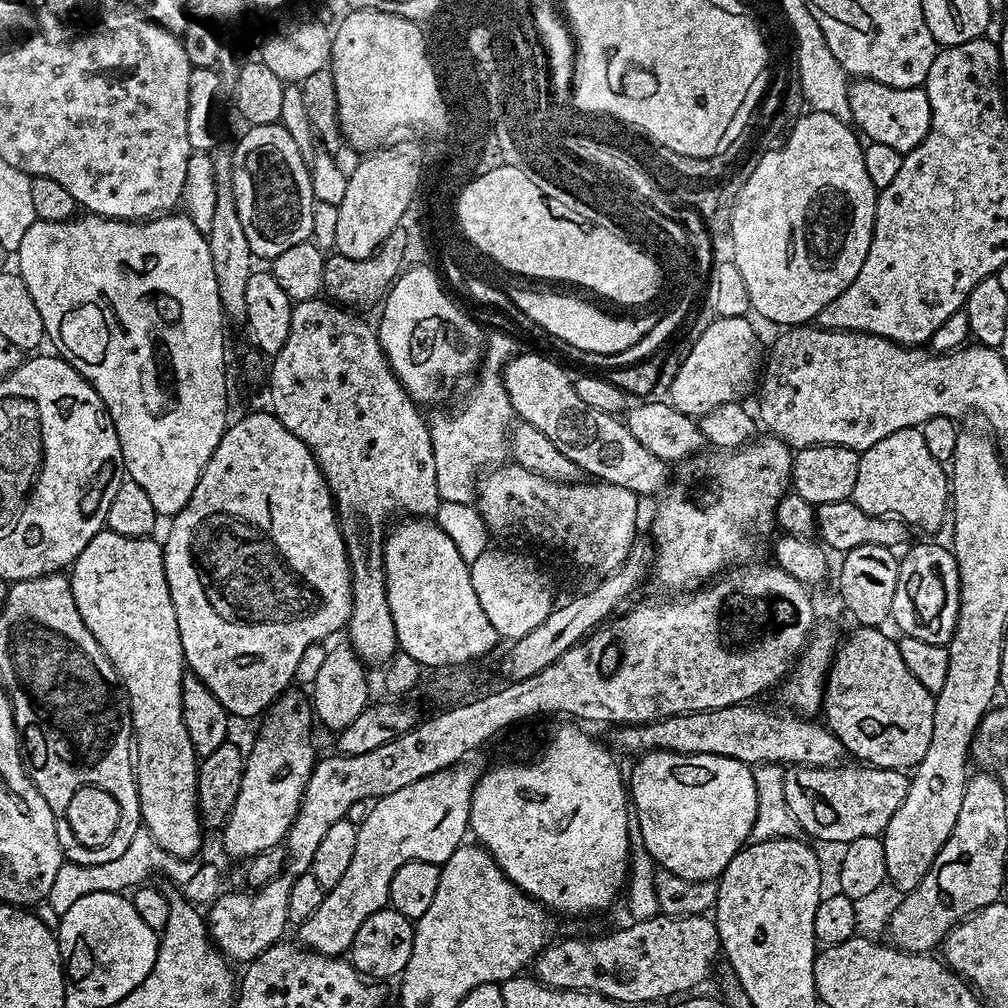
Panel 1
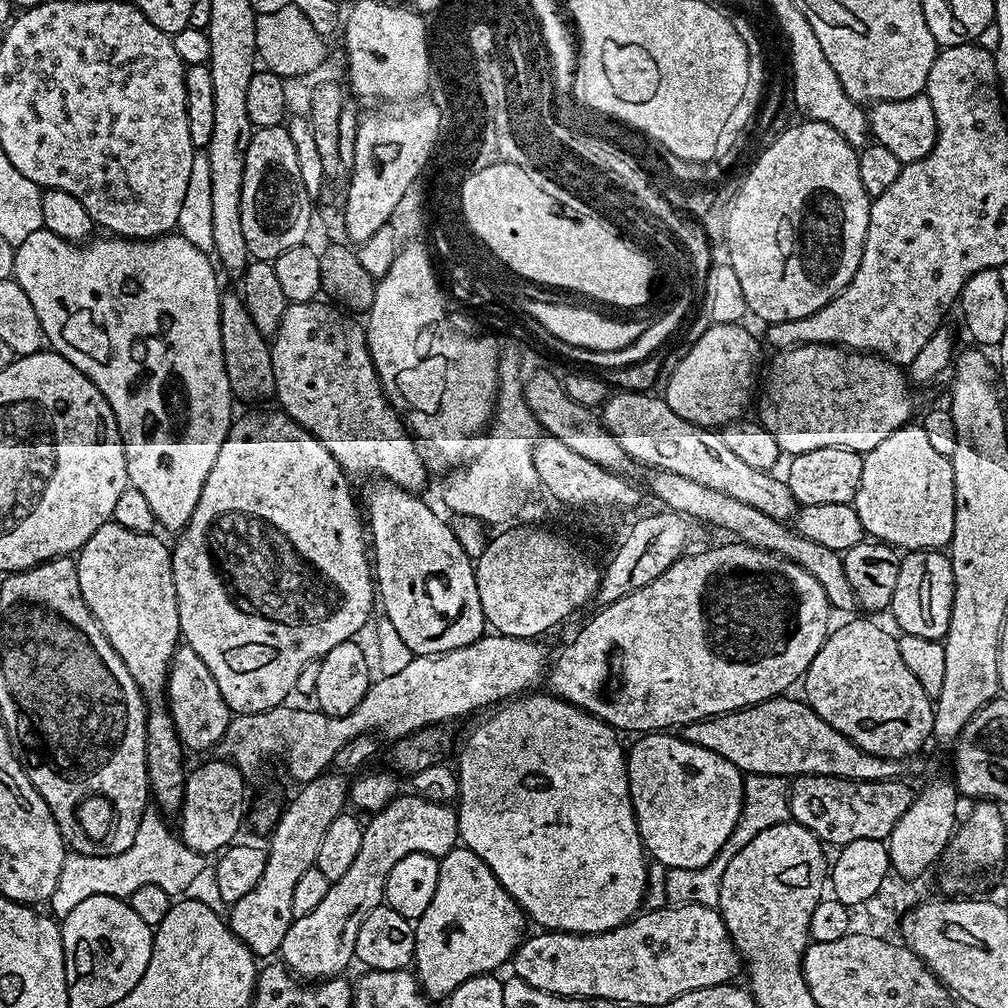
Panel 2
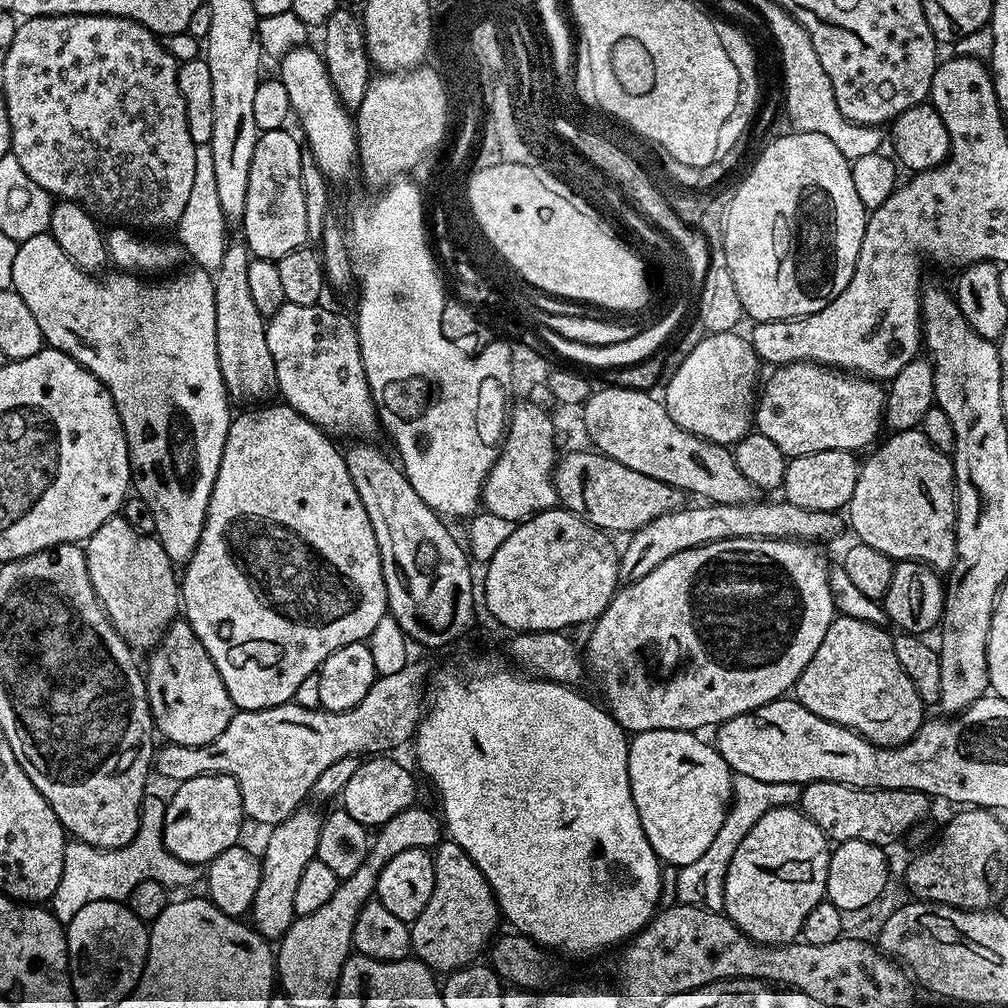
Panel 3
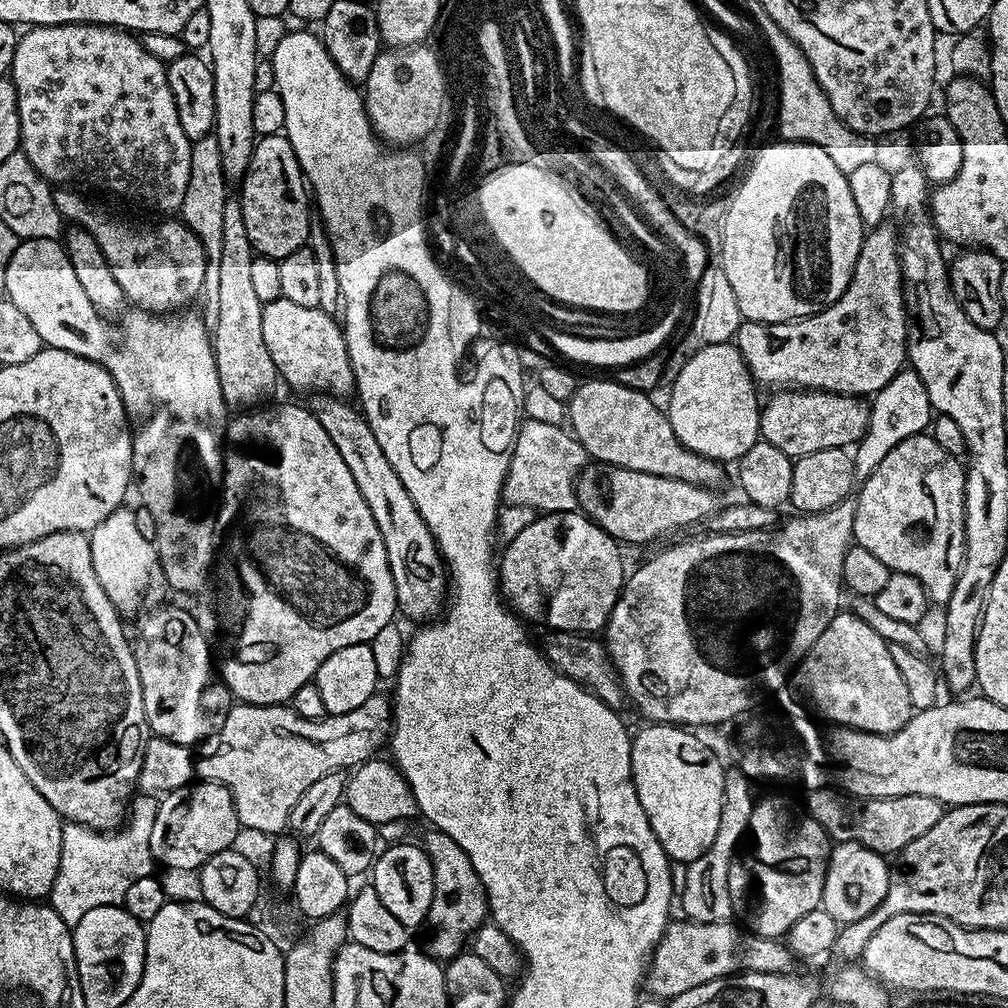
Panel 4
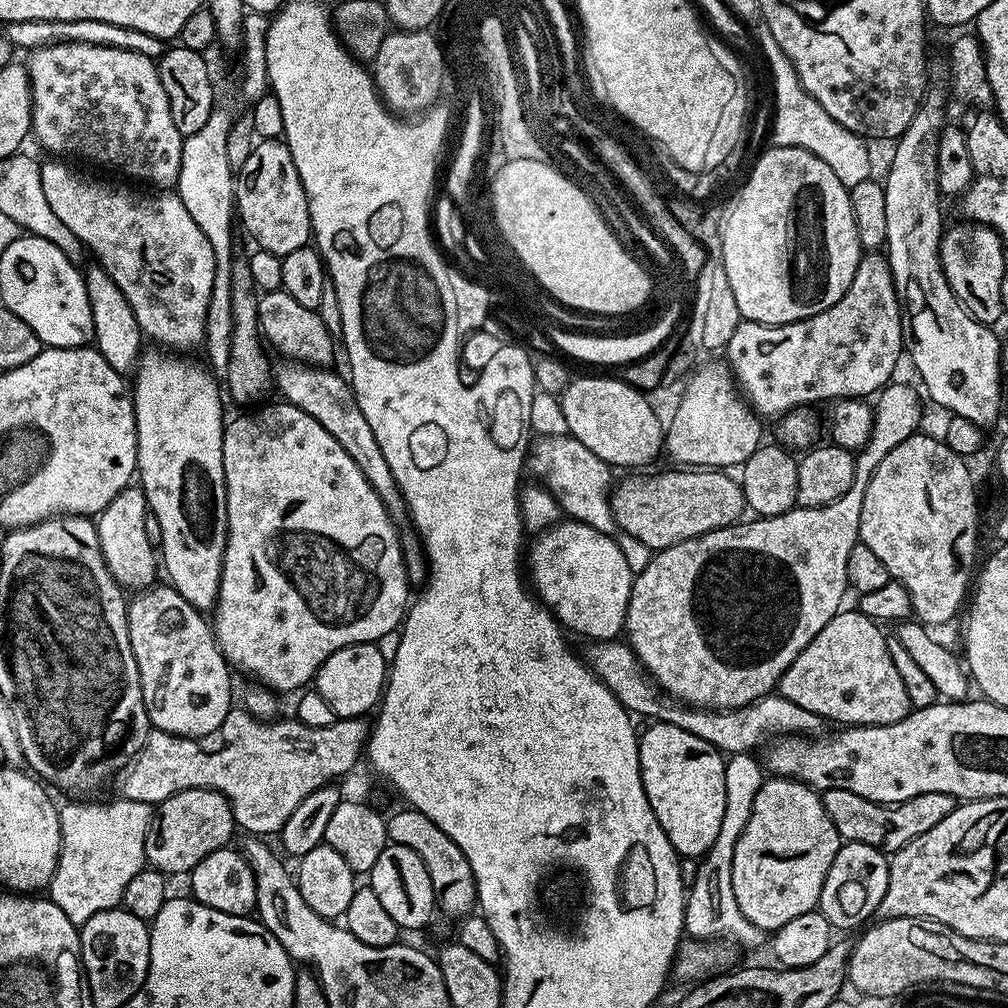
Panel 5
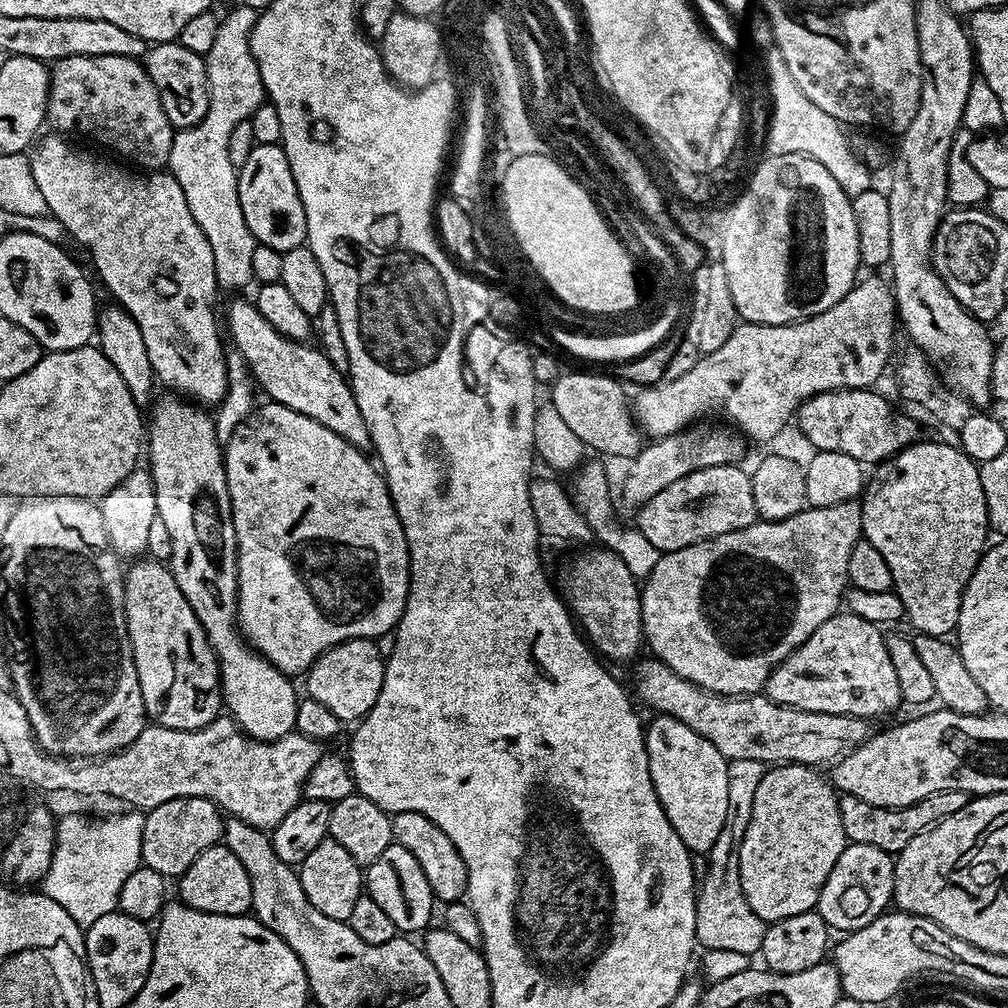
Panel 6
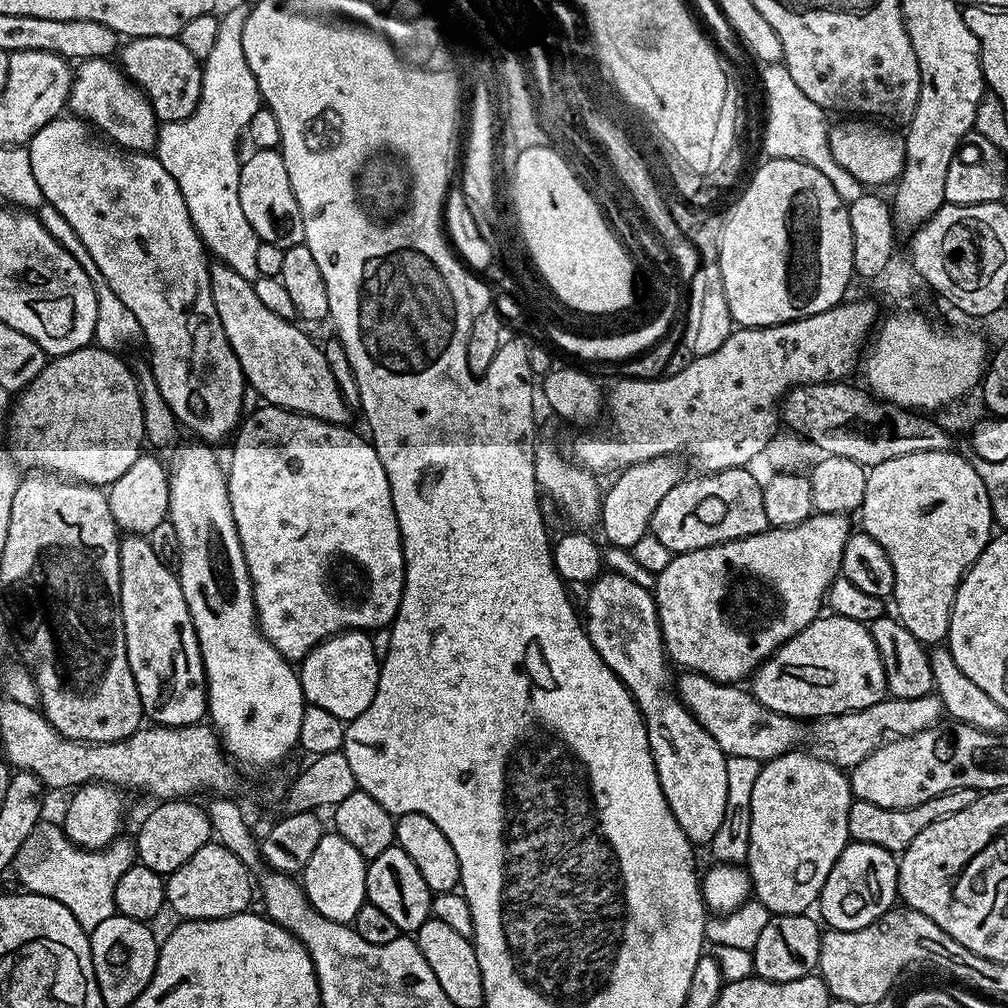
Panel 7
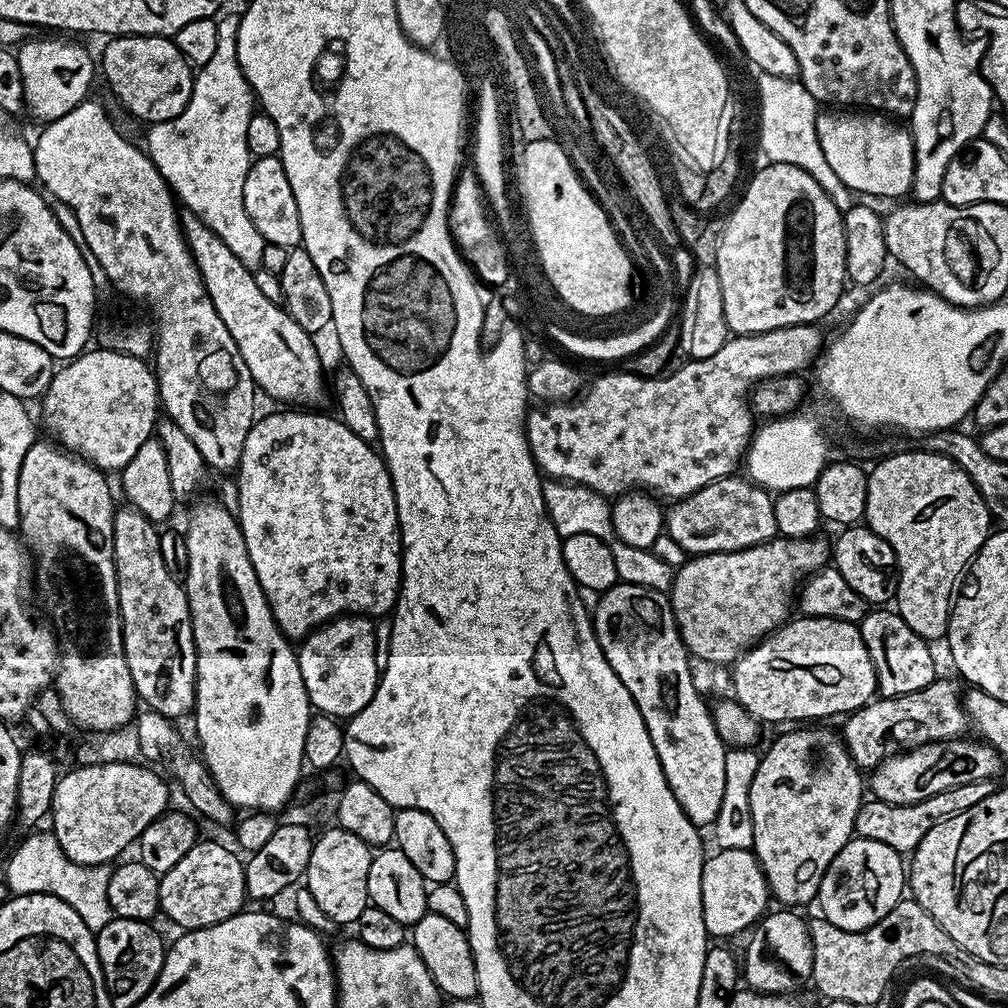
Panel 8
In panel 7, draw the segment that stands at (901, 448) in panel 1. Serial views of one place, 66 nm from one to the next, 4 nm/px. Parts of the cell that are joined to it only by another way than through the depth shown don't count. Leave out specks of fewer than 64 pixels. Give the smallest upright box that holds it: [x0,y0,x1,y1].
[858,450,994,646]

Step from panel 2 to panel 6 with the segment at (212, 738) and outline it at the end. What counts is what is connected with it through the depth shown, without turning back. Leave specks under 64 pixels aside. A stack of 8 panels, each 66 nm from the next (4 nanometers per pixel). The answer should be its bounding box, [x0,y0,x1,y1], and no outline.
[124,558,222,730]

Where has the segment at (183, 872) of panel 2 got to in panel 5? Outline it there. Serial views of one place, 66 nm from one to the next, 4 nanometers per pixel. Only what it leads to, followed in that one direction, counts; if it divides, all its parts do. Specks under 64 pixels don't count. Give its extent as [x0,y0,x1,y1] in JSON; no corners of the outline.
[46,799,153,926]

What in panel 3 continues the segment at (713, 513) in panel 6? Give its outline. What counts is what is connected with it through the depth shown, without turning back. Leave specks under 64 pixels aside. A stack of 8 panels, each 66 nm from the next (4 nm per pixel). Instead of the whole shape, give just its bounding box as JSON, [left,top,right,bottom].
[554,451,681,534]

